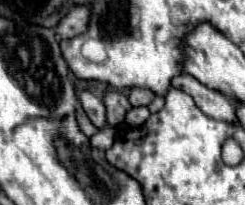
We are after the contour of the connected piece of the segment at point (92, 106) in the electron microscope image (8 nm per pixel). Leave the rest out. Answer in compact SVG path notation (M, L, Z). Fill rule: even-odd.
M84 90L80 94L80 104L82 104L84 112L88 114L88 118L94 122L94 126L102 128L106 124L106 108L98 96L94 96L90 90Z

